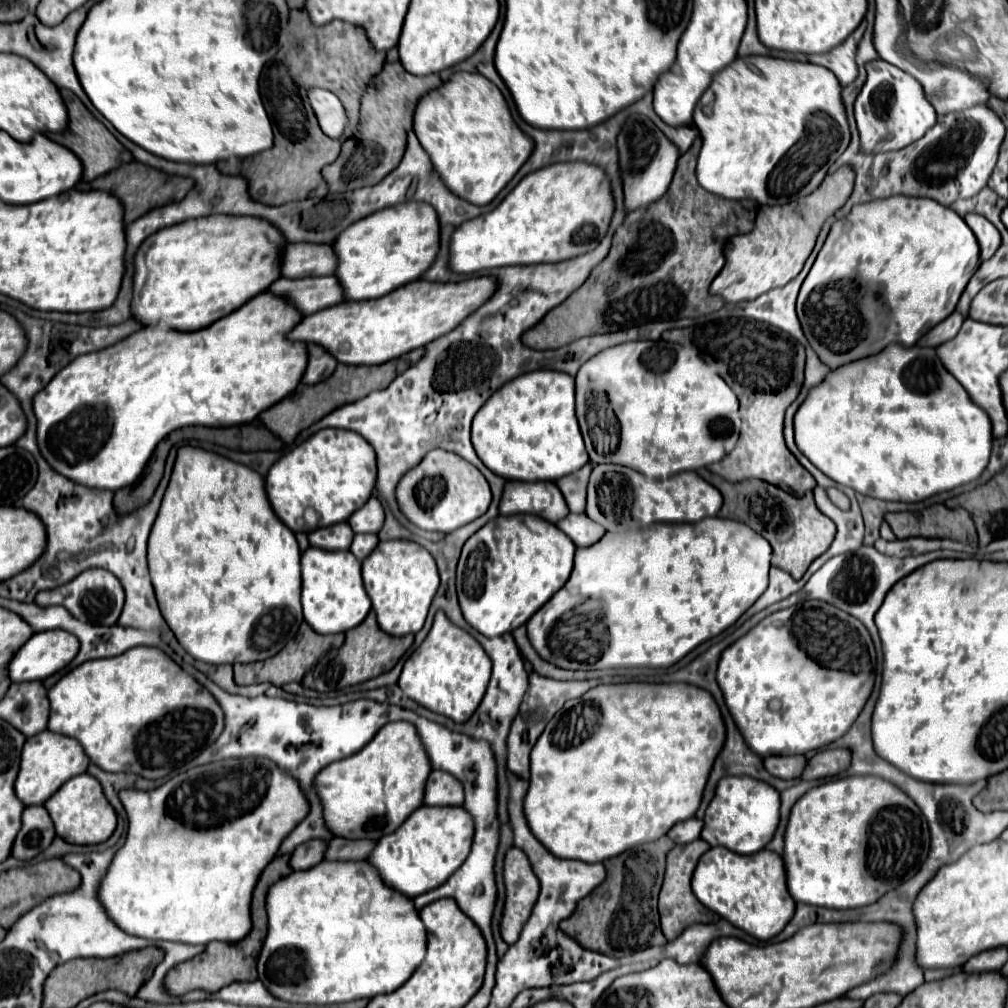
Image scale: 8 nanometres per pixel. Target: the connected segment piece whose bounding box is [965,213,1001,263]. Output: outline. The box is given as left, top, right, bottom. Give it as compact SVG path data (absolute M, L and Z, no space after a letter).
M973 213L965 217L965 223L971 227L971 231L975 233L977 241L979 241L979 247L981 247L981 263L987 261L987 259L991 259L995 255L995 251L999 249L999 245L1001 245L999 231L991 225L991 221L987 221L981 215L973 215Z

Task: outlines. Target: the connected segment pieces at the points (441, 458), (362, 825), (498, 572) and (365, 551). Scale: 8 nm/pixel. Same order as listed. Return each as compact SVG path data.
M445 449L429 451L419 465L403 475L395 489L401 513L423 531L451 533L481 517L491 503L491 489L483 473L457 453Z
M387 723L377 735L357 753L337 763L327 765L315 777L315 791L323 807L325 827L343 839L377 841L393 833L417 807L431 765L411 723Z
M533 515L495 517L473 533L457 565L457 595L465 621L485 637L525 625L569 579L575 545L553 523Z
M373 533L355 535L355 539L353 539L353 543L351 543L351 553L353 553L359 561L363 561L363 559L377 547L377 543L379 543L379 539L377 539L377 535L373 535Z

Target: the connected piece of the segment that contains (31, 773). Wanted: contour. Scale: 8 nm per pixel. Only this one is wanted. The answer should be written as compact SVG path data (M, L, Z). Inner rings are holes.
M41 731L41 733L29 737L23 745L21 767L19 767L19 775L15 781L15 793L25 807L43 805L65 781L69 781L75 775L85 773L87 765L89 765L89 759L87 759L83 747L75 739L57 735L57 733L49 733L49 731Z

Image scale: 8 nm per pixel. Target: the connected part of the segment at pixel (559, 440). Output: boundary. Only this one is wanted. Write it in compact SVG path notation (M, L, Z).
M531 371L497 389L477 411L471 441L479 459L497 475L513 481L557 481L589 463L575 417L575 379L561 371Z

